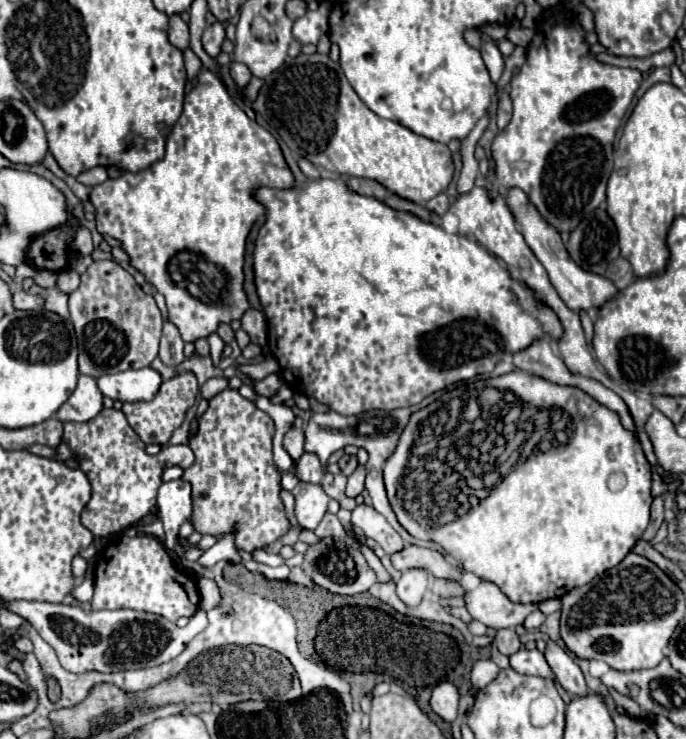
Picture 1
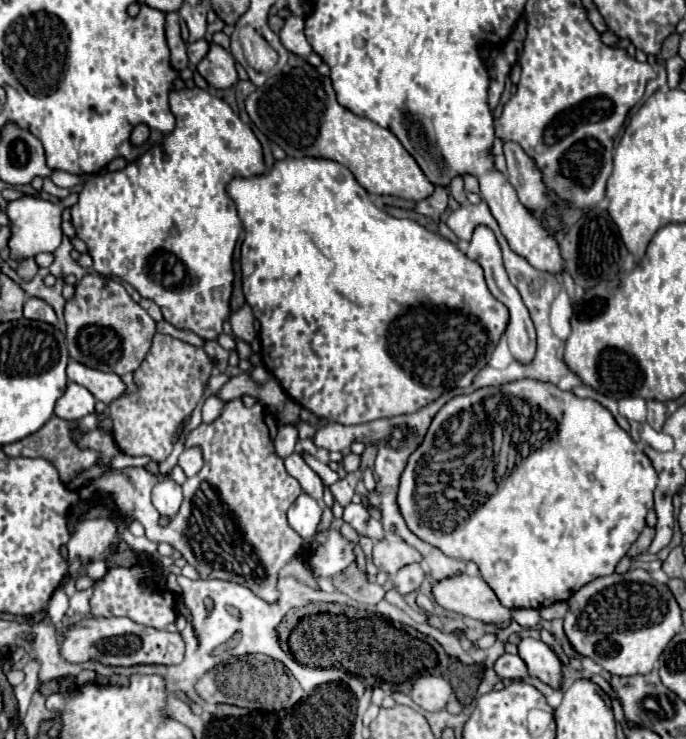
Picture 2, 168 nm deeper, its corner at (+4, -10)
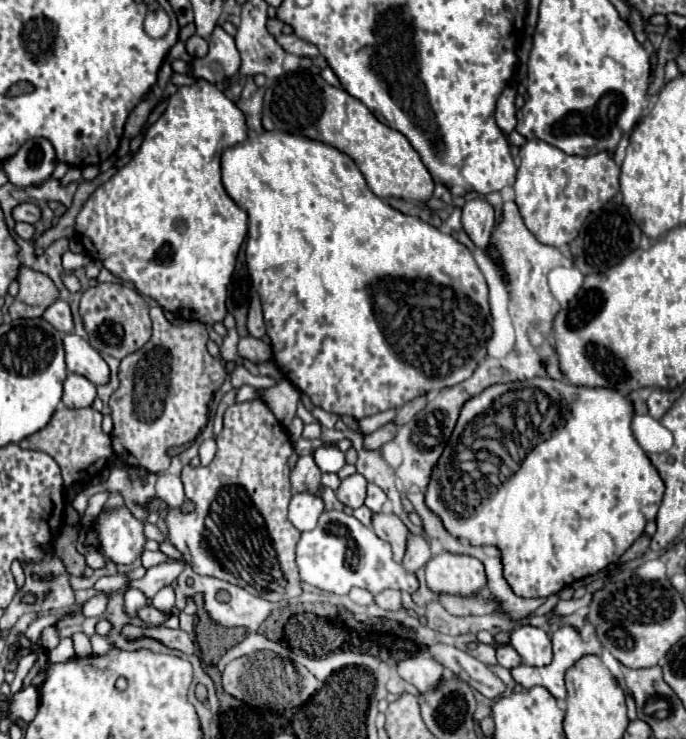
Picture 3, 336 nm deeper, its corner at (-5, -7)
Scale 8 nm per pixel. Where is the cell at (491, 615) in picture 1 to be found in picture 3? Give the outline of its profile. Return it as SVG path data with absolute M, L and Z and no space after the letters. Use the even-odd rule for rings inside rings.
M441 553L425 565L427 587L437 595L477 597L487 591L485 567L467 555Z

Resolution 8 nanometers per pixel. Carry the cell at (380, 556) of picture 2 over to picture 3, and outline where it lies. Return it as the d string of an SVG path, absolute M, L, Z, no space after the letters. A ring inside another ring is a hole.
M377 513L373 515L373 531L379 539L387 541L393 547L393 559L401 563L409 541L409 529L405 523L393 513Z

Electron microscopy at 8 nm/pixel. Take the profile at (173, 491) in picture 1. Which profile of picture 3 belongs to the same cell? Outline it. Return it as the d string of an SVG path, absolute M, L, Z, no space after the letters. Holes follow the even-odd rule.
M163 473L157 479L157 497L163 499L169 507L181 507L185 501L185 487L179 475L171 475L171 473Z

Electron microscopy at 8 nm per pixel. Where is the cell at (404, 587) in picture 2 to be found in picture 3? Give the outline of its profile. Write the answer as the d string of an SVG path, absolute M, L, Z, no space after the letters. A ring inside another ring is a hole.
M409 535L409 543L407 543L407 553L403 557L403 567L407 573L415 575L419 569L425 567L425 563L431 559L431 551L429 551L429 543L421 537L421 535Z

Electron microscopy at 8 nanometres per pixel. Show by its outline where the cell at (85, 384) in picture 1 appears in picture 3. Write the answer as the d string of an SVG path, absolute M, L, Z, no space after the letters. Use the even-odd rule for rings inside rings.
M67 375L63 383L63 405L69 409L91 407L97 399L97 387L83 375Z

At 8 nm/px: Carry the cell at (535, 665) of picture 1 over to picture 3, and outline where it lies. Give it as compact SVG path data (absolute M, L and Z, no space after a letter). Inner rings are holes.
M505 645L505 647L497 649L497 663L505 669L515 669L515 667L523 665L523 659L511 645Z

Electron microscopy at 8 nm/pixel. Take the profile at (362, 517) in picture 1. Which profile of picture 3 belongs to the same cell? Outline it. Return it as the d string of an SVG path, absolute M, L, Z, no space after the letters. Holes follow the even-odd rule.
M355 473L355 475L347 477L347 479L343 479L341 487L335 491L335 495L343 505L347 505L351 509L361 507L365 503L365 497L367 497L367 481L365 481L365 477Z

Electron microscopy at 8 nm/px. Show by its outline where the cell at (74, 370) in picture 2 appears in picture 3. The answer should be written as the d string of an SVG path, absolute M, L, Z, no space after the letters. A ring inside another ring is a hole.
M71 333L71 335L65 335L63 343L65 343L65 353L67 353L65 361L67 361L69 373L83 375L97 387L109 383L111 379L109 365L97 351L93 351L93 347L89 347L89 343L83 337Z

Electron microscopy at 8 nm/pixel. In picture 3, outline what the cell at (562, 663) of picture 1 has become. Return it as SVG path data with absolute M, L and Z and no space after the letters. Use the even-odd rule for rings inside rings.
M523 625L511 633L511 645L525 659L525 665L545 667L553 661L553 647L547 633L533 625Z

